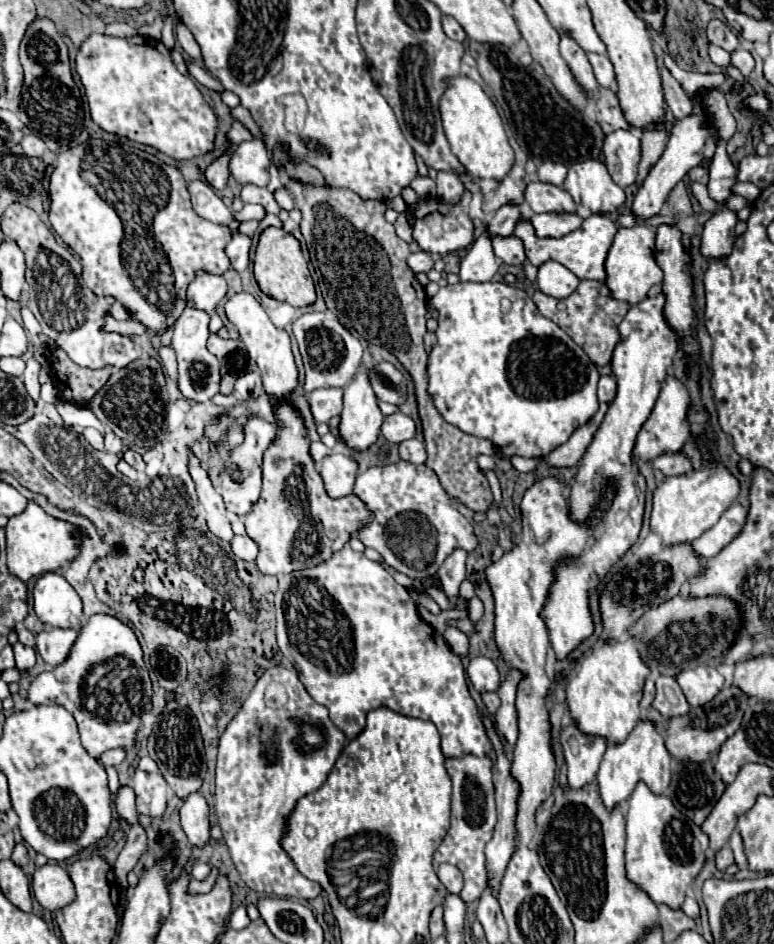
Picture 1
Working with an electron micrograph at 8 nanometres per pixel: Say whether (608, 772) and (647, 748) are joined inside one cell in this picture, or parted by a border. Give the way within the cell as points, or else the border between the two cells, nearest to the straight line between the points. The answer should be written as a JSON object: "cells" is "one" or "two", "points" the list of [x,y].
{"cells":"one","points":[[606,773],[610,783],[622,774]]}

